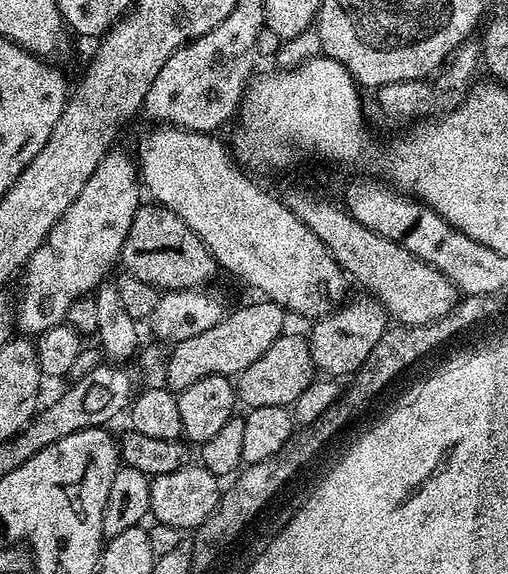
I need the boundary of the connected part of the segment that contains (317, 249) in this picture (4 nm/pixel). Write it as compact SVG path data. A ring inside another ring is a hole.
M155 126L139 140L137 167L142 187L151 191L150 199L156 204L173 210L201 242L213 254L216 265L235 276L240 276L251 288L259 291L260 297L280 304L288 313L318 318L335 311L348 299L349 277L343 268L329 254L325 242L289 210L278 195L266 192L259 184L254 184L235 165L233 157L215 134L188 132L186 128Z

